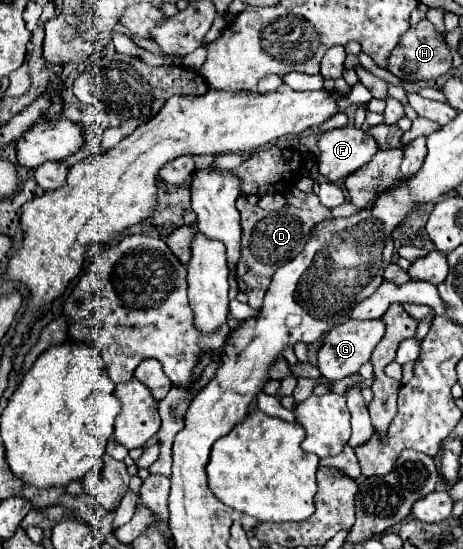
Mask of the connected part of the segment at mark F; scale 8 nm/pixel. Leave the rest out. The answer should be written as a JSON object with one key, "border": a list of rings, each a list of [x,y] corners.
{"border":[[[343,126],[319,134],[319,172],[331,182],[353,174],[379,150],[375,140],[355,126]]]}

